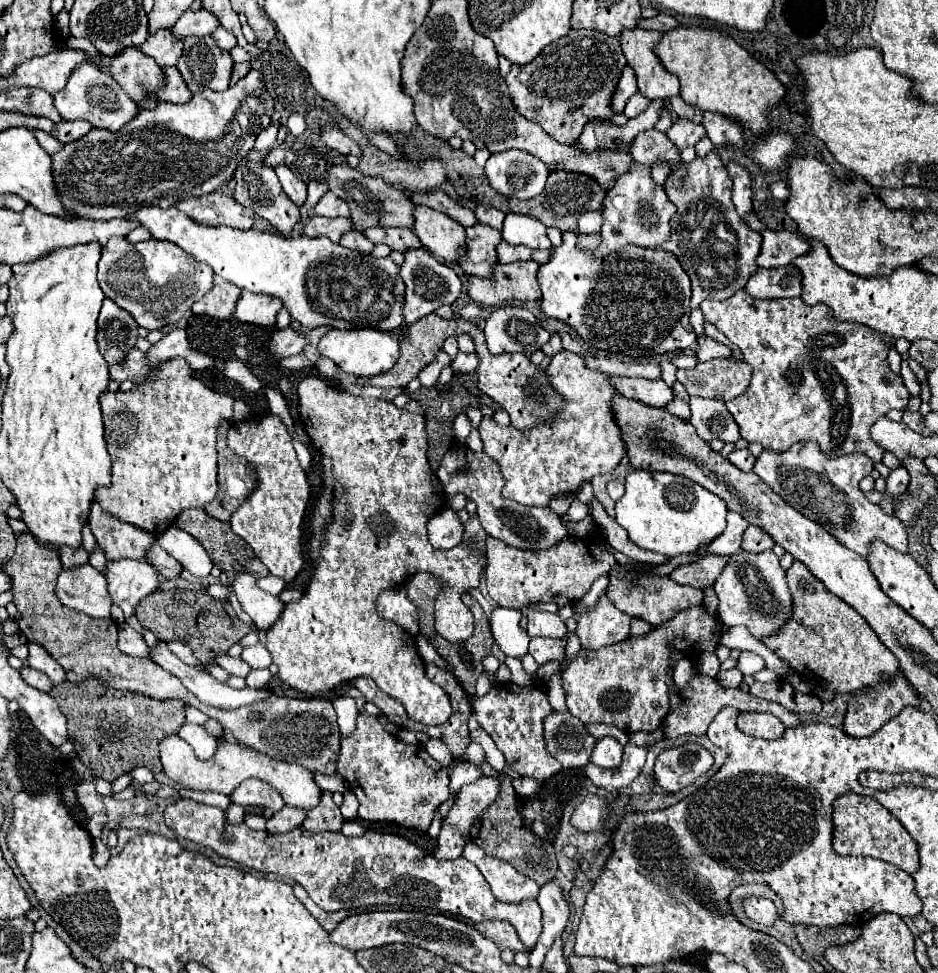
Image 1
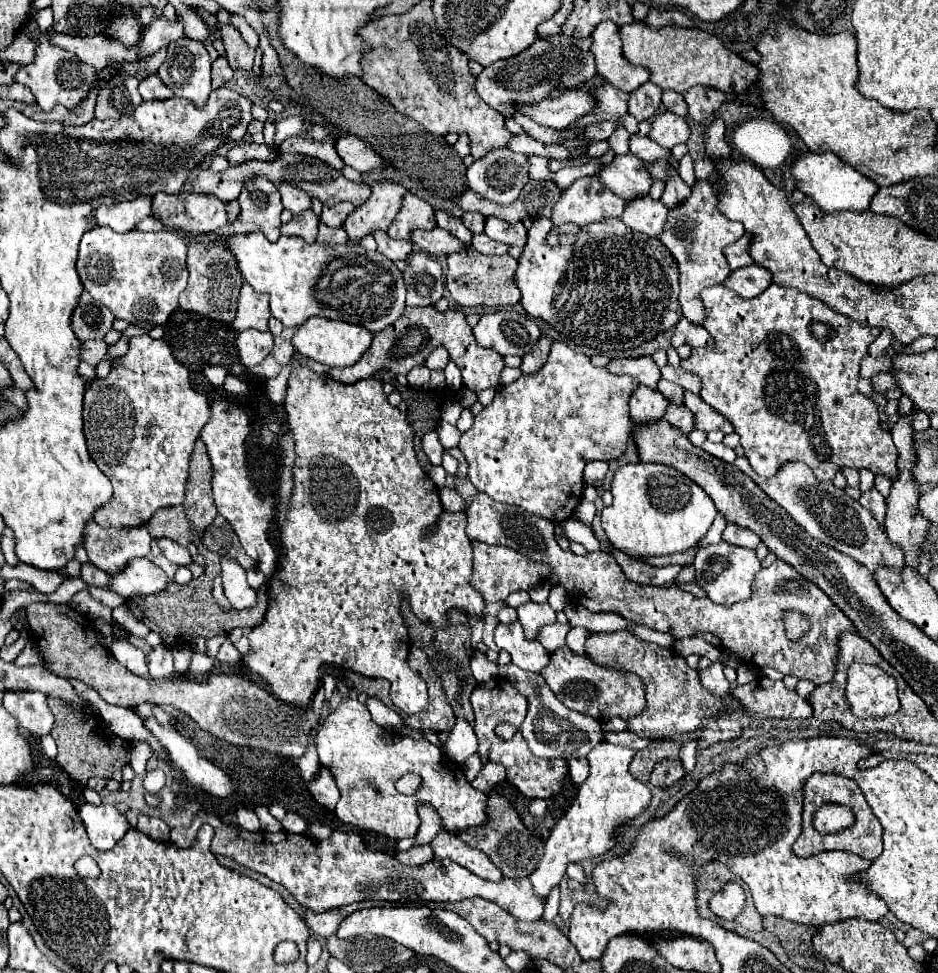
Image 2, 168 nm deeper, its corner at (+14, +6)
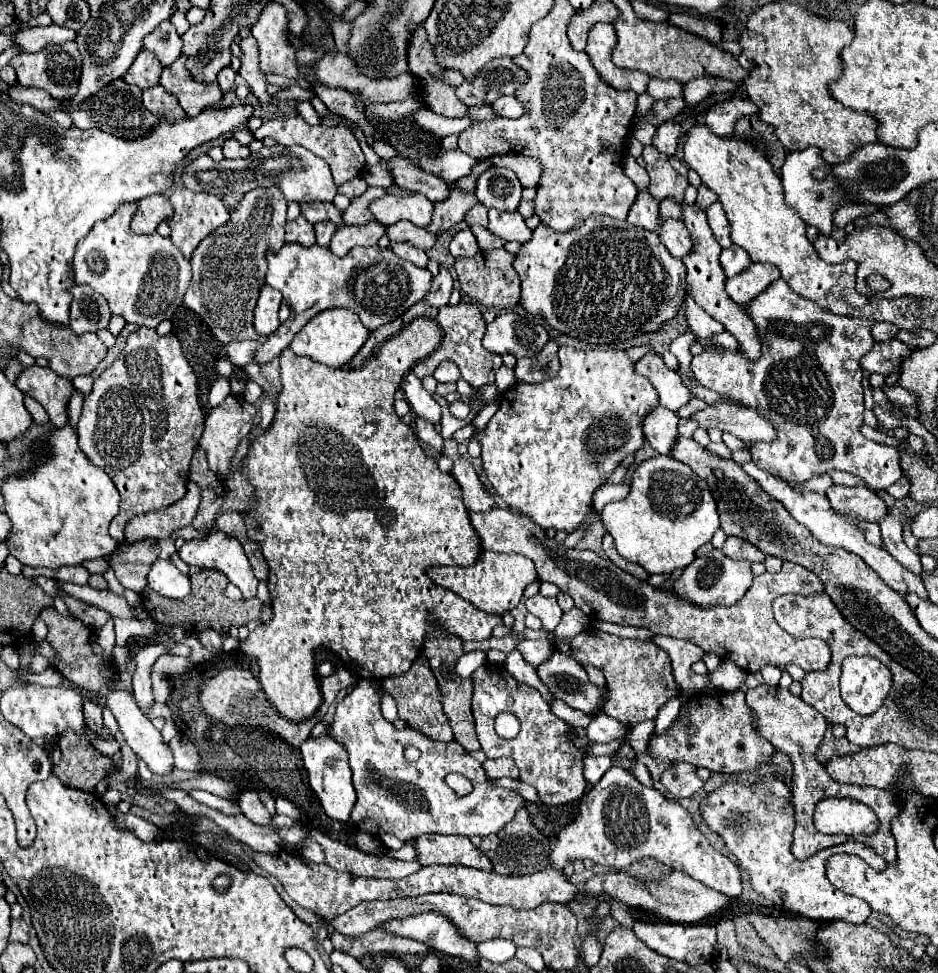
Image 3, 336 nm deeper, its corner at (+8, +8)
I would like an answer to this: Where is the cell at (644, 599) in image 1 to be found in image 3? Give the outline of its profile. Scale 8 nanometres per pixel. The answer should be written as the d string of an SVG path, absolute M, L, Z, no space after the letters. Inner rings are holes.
M490 508L488 512L470 512L470 522L480 536L484 550L504 554L516 552L530 558L536 564L540 580L556 584L564 594L568 594L574 600L576 608L580 608L586 616L594 620L646 626L654 634L688 640L700 646L704 652L712 652L724 660L732 660L742 670L746 670L746 666L750 664L752 672L756 672L764 664L772 664L778 668L796 664L806 672L822 672L830 664L832 650L826 640L822 638L796 640L788 632L784 632L772 616L772 602L782 594L809 596L826 592L824 584L818 580L814 572L792 562L784 562L778 574L764 572L756 576L750 590L736 604L700 608L690 600L680 598L672 590L660 590L650 586L648 582L634 578L632 574L612 564L608 558L602 558L592 550L564 548L558 540L550 538L546 530L540 528L534 520L528 520L524 514L514 512L510 508Z

